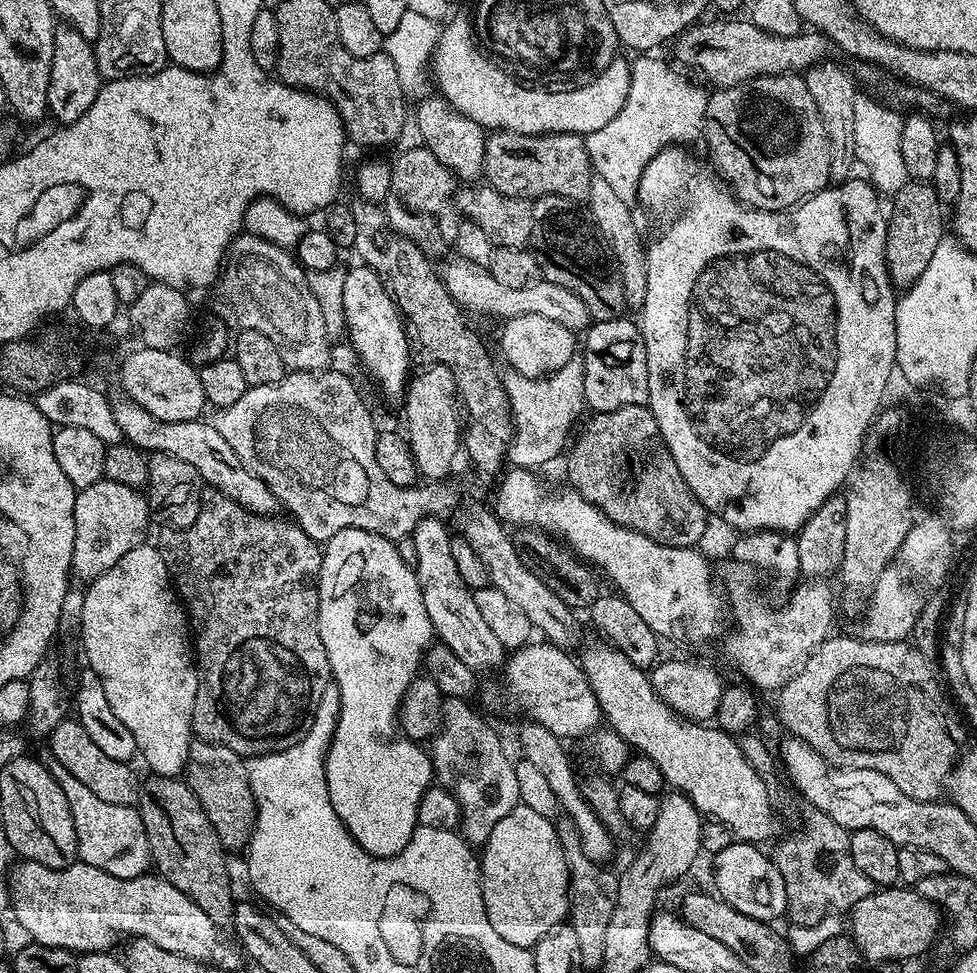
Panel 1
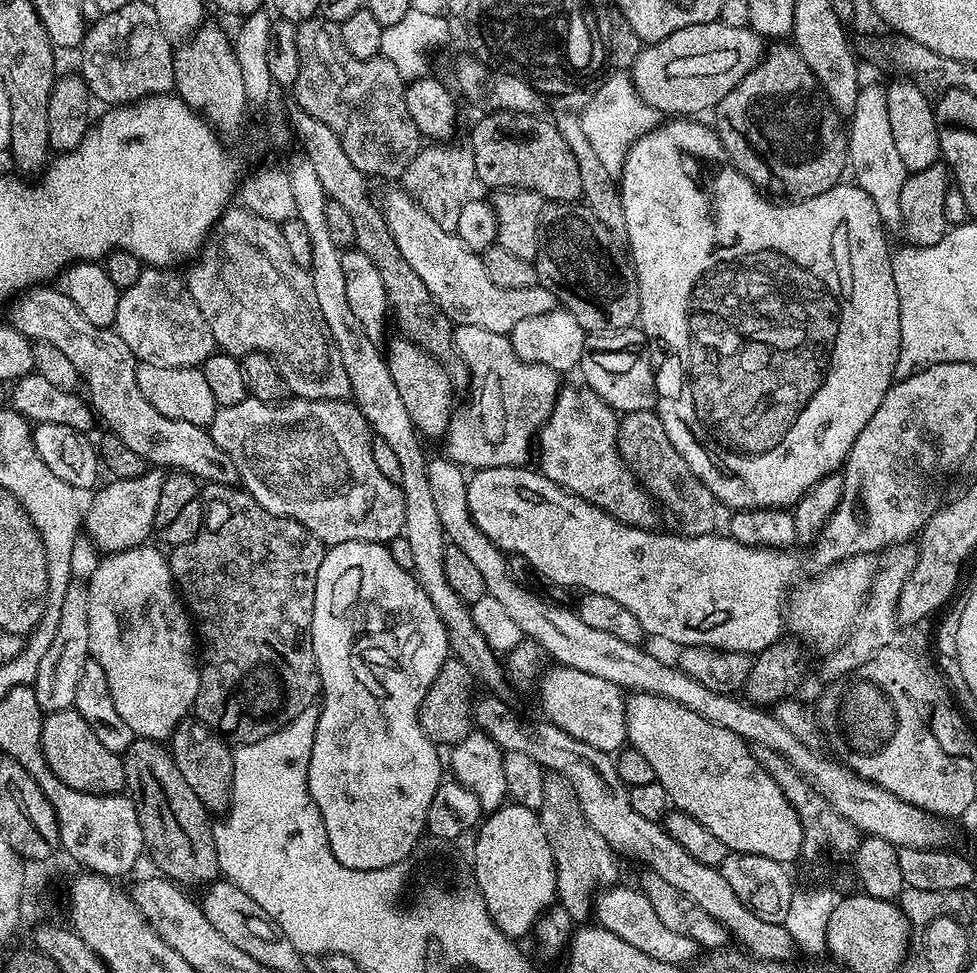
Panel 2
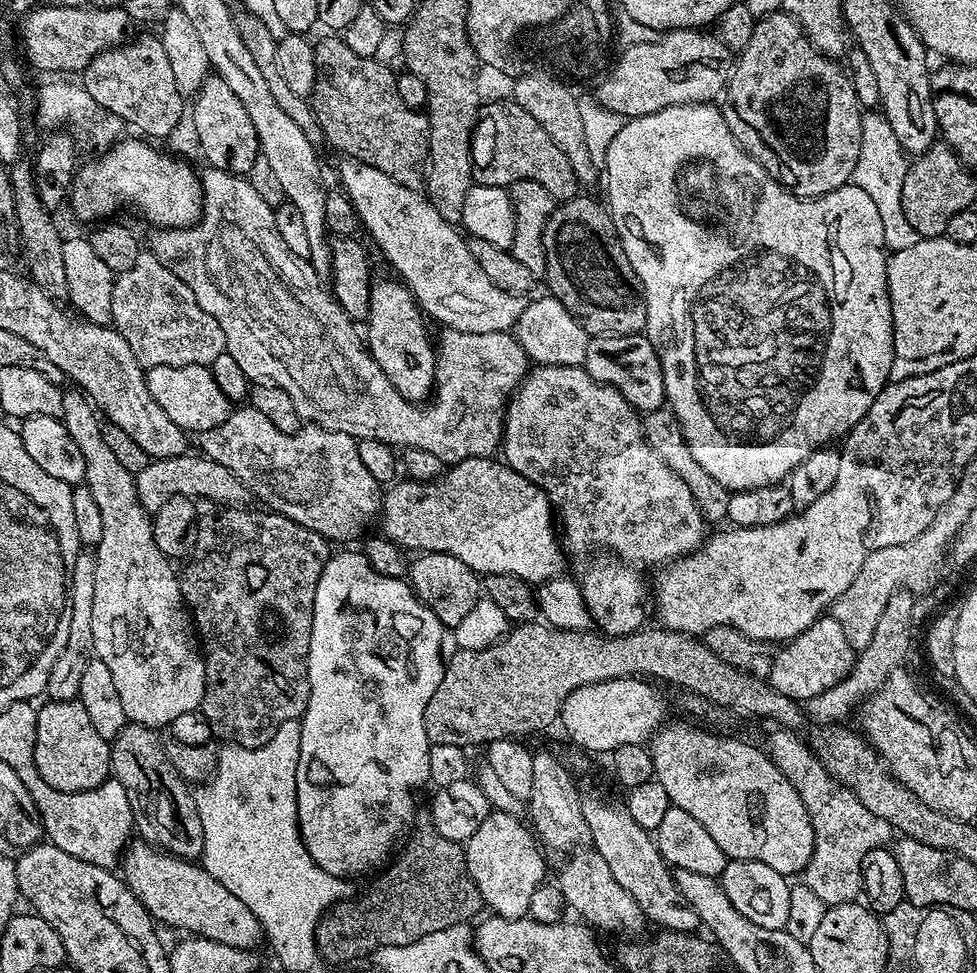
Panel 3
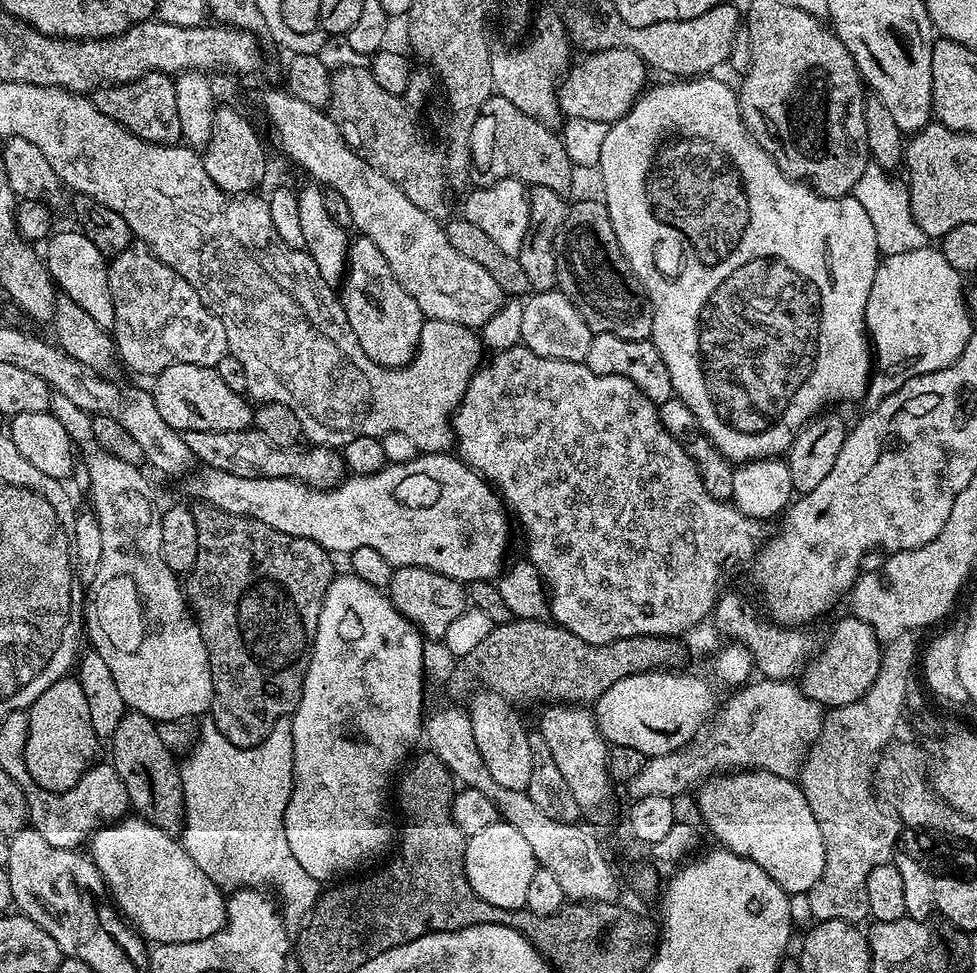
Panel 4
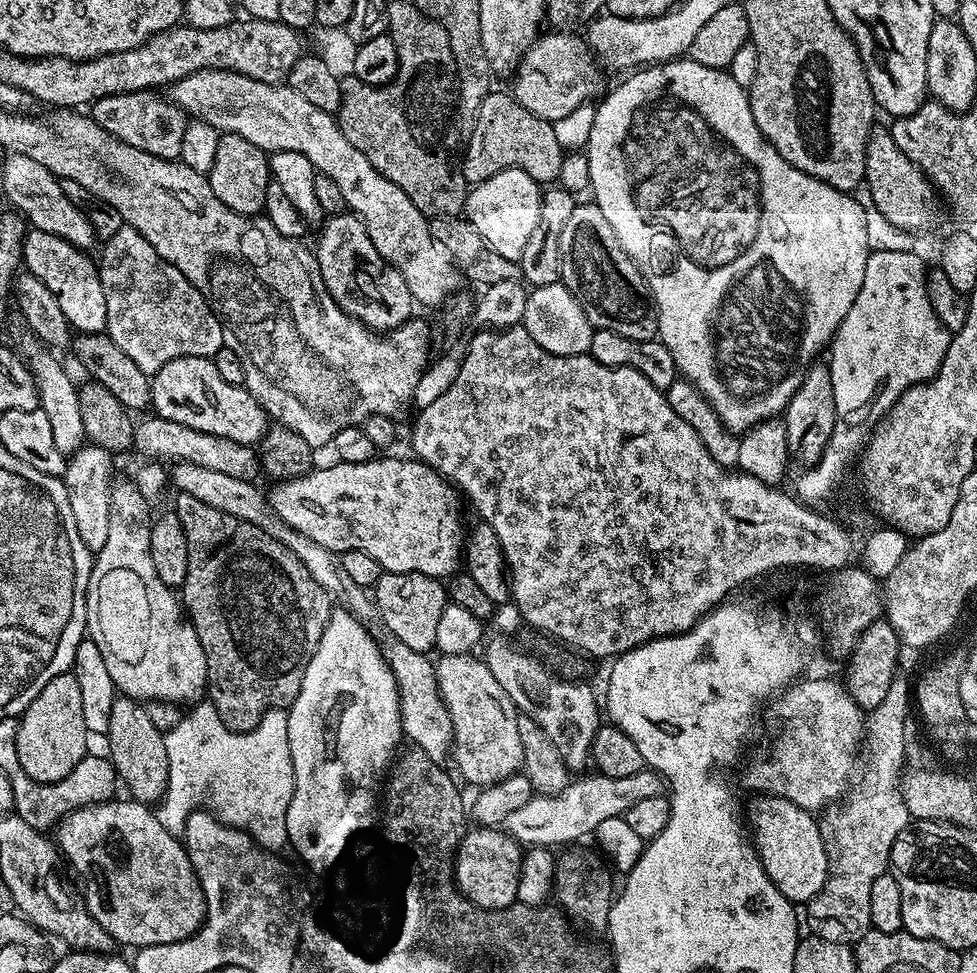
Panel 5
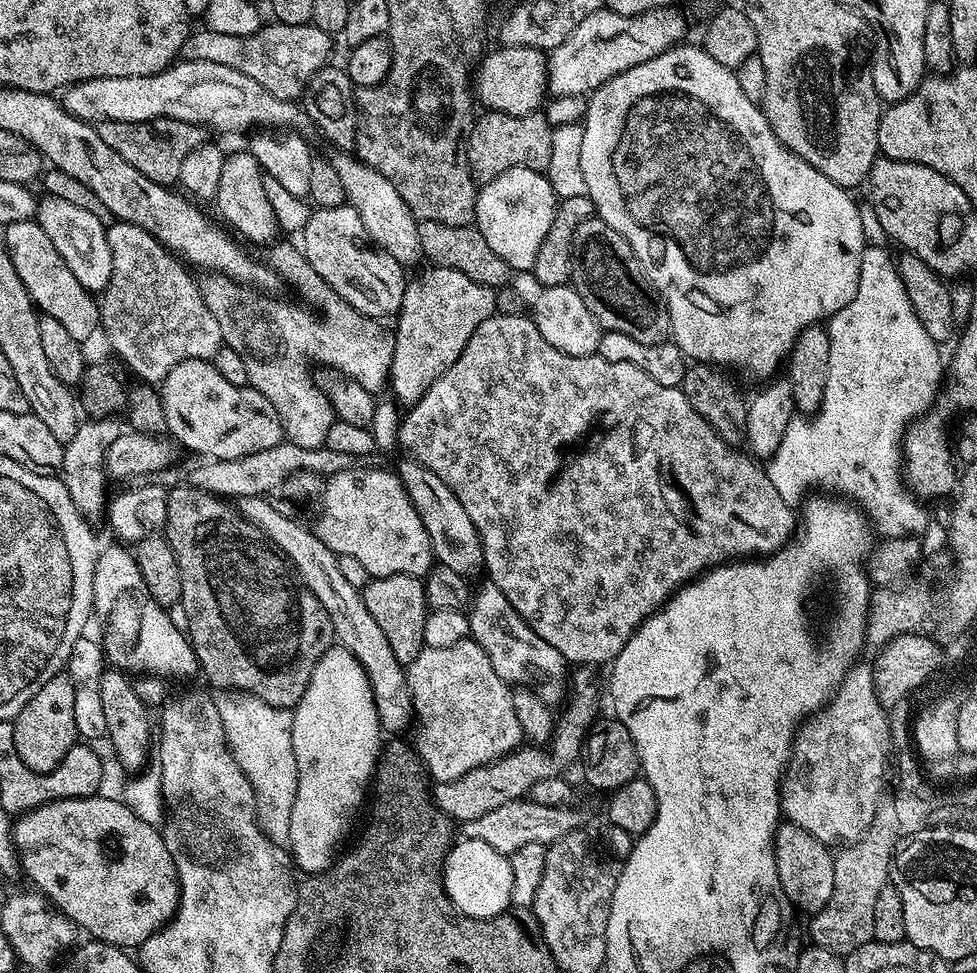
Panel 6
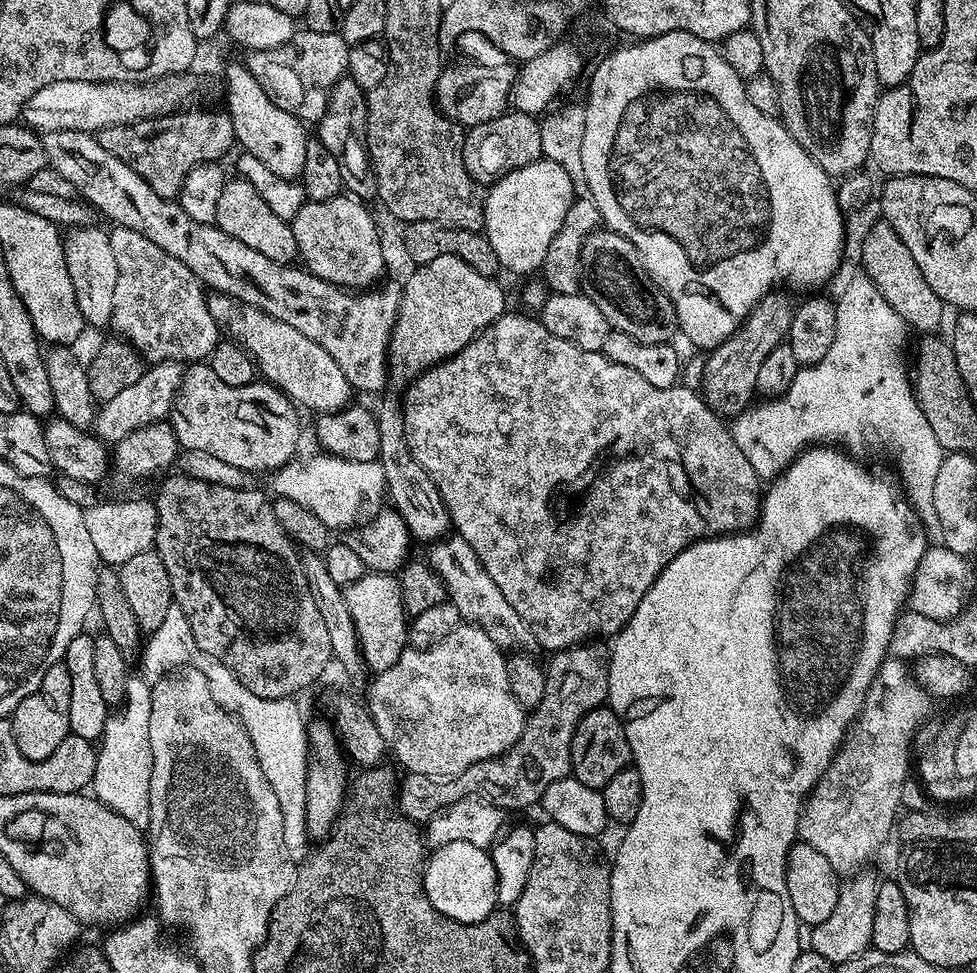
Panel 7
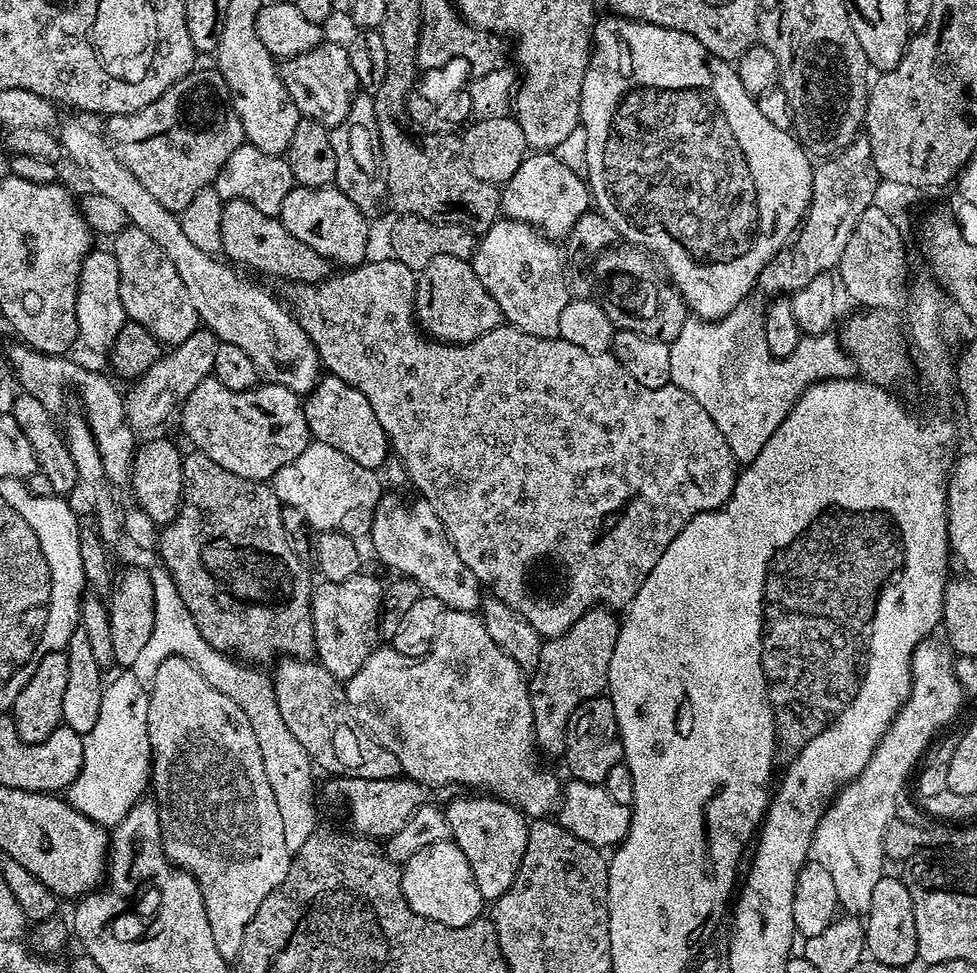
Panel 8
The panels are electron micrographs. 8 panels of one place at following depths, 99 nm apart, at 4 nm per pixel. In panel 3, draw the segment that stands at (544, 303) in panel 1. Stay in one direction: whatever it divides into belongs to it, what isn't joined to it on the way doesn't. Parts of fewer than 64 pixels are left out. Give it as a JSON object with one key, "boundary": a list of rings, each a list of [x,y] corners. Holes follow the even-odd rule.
{"boundary":[[[344,158],[341,161],[340,180],[344,183],[341,185],[360,216],[363,231],[365,233],[368,231],[372,235],[377,246],[384,251],[385,258],[392,263],[393,270],[397,272],[393,273],[411,290],[416,303],[431,319],[433,316],[444,328],[457,328],[474,334],[507,332],[515,329],[526,303],[525,297],[510,294],[494,286],[494,282],[486,278],[486,270],[478,266],[474,254],[468,248],[468,240],[449,224],[446,218],[442,218],[438,210],[434,210],[434,206],[427,198],[415,188],[407,188],[402,186],[402,182],[394,182],[390,174],[382,174],[382,170],[374,166],[366,166],[359,160],[351,158]]]}

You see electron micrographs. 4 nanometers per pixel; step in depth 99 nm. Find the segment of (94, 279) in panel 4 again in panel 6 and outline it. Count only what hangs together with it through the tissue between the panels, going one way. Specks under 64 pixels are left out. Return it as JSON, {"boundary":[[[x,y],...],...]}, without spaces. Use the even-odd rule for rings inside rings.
{"boundary":[[[30,219],[26,222],[3,225],[2,232],[4,232],[2,243],[10,254],[10,262],[14,262],[14,270],[18,270],[18,278],[22,280],[22,285],[29,292],[35,307],[43,315],[54,318],[54,322],[58,322],[63,329],[70,333],[70,338],[87,342],[95,332],[97,335],[100,328],[99,303],[93,293],[87,292],[82,284],[74,278],[74,274],[70,274],[70,268],[66,266],[66,262],[62,262],[62,254],[58,254],[58,250],[54,250],[54,242],[50,242],[50,238],[46,238],[46,230],[42,230],[42,226],[37,224],[35,219]]]}

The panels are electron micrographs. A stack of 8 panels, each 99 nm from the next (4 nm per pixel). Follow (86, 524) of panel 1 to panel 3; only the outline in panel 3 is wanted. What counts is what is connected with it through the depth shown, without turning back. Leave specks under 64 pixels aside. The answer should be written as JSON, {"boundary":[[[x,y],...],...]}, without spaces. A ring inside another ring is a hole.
{"boundary":[[[185,454],[171,456],[161,460],[149,459],[146,470],[135,473],[136,490],[135,499],[140,507],[148,513],[154,514],[162,510],[162,505],[175,496],[191,496],[200,500],[214,500],[219,504],[240,506],[249,499],[248,487],[234,475],[222,462],[214,462],[203,454]]]}

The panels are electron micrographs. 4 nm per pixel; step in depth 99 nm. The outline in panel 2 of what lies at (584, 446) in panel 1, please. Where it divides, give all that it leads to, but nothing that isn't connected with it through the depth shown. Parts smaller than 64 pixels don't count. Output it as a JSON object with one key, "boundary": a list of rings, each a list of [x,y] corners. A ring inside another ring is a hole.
{"boundary":[[[655,411],[626,412],[619,417],[620,429],[616,435],[616,445],[620,456],[637,481],[644,485],[648,495],[661,509],[672,515],[679,531],[686,536],[710,536],[717,531],[716,519],[721,509],[714,494],[686,466],[686,458],[674,450],[674,442],[666,438],[666,430]]]}

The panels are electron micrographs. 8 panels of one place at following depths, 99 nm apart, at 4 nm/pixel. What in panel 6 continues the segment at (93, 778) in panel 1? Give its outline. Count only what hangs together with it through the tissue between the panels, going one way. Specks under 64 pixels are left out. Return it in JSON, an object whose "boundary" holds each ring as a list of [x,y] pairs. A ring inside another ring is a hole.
{"boundary":[[[66,674],[50,678],[26,706],[11,721],[14,730],[14,746],[18,750],[18,758],[30,766],[35,772],[49,772],[66,758],[70,749],[78,743],[74,726],[74,682]]]}

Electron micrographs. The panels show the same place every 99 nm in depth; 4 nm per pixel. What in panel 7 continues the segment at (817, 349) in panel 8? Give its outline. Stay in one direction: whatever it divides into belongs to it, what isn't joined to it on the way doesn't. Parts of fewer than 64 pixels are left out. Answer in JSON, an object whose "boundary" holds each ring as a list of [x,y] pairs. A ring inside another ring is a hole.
{"boundary":[[[857,274],[844,289],[841,290],[840,296],[836,300],[836,317],[838,318],[838,326],[834,330],[834,343],[830,346],[830,350],[826,350],[826,358],[822,358],[817,364],[801,367],[796,377],[792,379],[792,384],[787,390],[781,392],[775,398],[765,399],[765,404],[759,402],[753,403],[735,416],[731,421],[730,427],[734,442],[738,442],[738,450],[742,450],[742,454],[746,454],[746,458],[750,462],[750,466],[754,466],[754,474],[760,476],[761,481],[771,482],[800,455],[801,451],[809,446],[843,446],[845,449],[853,450],[859,444],[885,444],[892,451],[892,456],[896,459],[896,464],[900,467],[899,483],[904,483],[903,491],[906,493],[907,499],[910,501],[916,513],[920,515],[924,521],[924,531],[929,537],[939,538],[942,534],[942,526],[938,526],[938,514],[934,510],[934,478],[938,478],[938,466],[942,466],[946,455],[944,448],[938,442],[938,438],[934,438],[934,430],[930,430],[930,422],[926,422],[926,414],[922,414],[922,406],[918,406],[916,394],[912,387],[912,376],[910,375],[910,364],[904,361],[904,347],[908,344],[908,334],[910,335],[909,324],[906,323],[895,312],[894,307],[882,296],[878,290],[878,286],[874,284],[871,278],[863,274]]]}

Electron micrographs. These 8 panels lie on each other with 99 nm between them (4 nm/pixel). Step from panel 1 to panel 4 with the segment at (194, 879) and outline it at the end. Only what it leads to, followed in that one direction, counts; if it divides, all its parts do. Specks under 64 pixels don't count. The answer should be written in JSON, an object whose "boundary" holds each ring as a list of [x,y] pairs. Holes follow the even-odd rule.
{"boundary":[[[125,711],[122,722],[118,722],[118,730],[114,730],[110,738],[110,763],[118,770],[122,786],[126,786],[131,811],[141,820],[176,834],[184,826],[184,791],[177,757],[158,738],[156,726],[157,721],[146,718],[141,712]]]}

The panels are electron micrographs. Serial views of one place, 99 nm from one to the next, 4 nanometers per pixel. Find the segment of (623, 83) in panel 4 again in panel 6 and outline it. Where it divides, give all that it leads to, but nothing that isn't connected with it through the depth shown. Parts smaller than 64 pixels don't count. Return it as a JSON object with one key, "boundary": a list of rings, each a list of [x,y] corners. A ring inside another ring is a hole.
{"boundary":[[[503,45],[497,49],[485,53],[478,62],[481,63],[476,70],[476,96],[489,111],[528,116],[541,107],[546,96],[545,53],[538,48],[516,45]]]}

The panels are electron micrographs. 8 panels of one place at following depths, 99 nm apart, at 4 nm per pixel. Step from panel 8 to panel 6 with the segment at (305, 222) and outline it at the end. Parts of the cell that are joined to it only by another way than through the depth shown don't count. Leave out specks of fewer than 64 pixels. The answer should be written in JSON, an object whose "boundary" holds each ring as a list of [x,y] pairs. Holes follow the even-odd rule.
{"boundary":[[[351,205],[313,209],[300,239],[300,249],[310,266],[354,310],[373,318],[392,318],[399,312],[408,280],[405,267],[376,247]]]}

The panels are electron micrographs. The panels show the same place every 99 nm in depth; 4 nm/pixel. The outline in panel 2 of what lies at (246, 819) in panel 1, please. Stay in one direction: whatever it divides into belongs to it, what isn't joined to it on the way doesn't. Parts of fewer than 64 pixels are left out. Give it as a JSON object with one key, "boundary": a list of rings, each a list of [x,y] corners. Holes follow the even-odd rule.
{"boundary":[[[185,720],[170,737],[170,751],[182,778],[189,783],[204,808],[217,814],[226,812],[232,798],[233,749],[203,724]]]}

